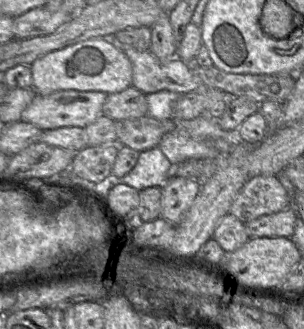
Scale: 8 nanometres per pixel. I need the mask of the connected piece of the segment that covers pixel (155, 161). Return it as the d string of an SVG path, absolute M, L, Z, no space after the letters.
M154 147L149 150L141 151L136 165L133 169L126 174L122 179L117 180L129 185L138 191L148 187L162 188L167 182L173 171L173 164L169 161L166 155L161 151L159 147Z

